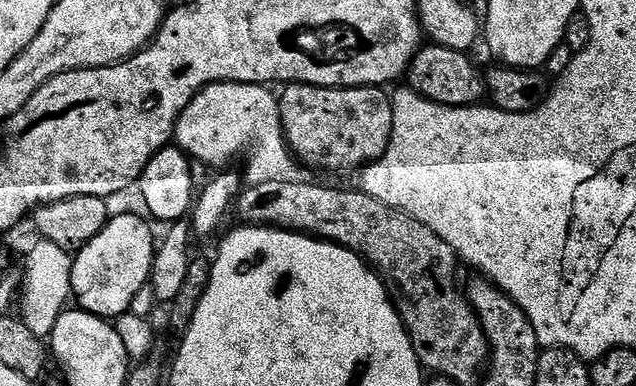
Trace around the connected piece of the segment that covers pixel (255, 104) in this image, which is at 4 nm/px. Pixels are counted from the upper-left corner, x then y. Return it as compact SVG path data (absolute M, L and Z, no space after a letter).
M216 82L205 86L179 116L175 142L189 156L213 168L225 168L232 158L249 150L249 167L243 178L249 186L298 181L299 163L293 157L281 127L281 107L270 87L255 82Z

